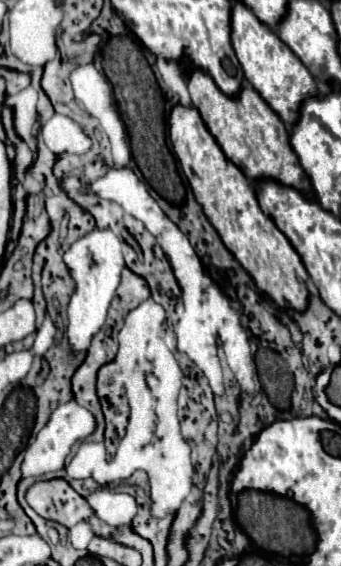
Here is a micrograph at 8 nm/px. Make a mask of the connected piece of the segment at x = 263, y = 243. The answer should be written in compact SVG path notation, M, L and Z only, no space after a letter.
M174 105L168 123L170 141L182 165L182 171L206 217L222 237L226 249L254 277L256 285L276 305L304 311L308 299L308 273L302 265L300 255L294 251L284 233L274 225L274 221L260 209L254 187L248 183L244 173L224 157L216 139L210 135L206 123L202 121L198 109L192 105Z

